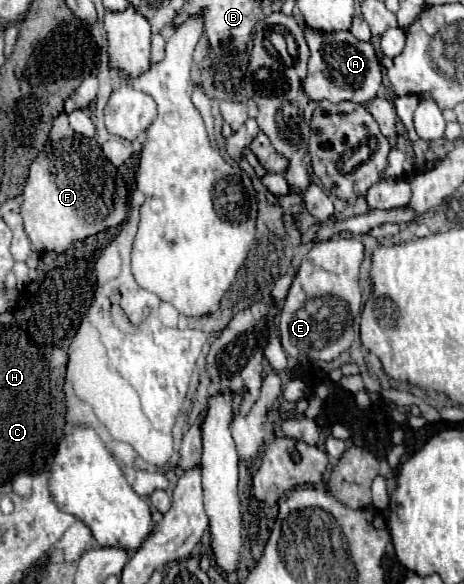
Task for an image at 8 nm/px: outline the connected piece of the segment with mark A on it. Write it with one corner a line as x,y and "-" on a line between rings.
304,26
304,34
310,46
308,76
304,80
304,92
312,100
352,100
352,102
370,102
376,98
376,92
382,84
382,68
376,58
376,50
370,42
360,42
350,32
316,32

